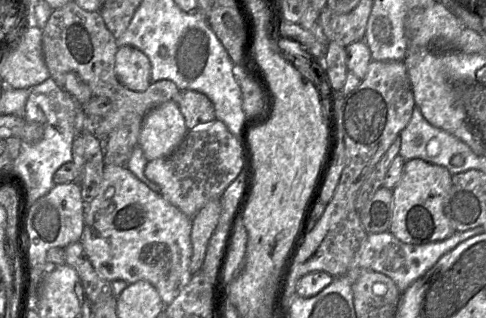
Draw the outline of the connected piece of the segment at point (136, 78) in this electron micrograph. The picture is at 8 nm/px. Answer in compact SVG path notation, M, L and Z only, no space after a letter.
M133 46L117 49L114 71L118 81L132 91L143 92L152 82L148 57Z

